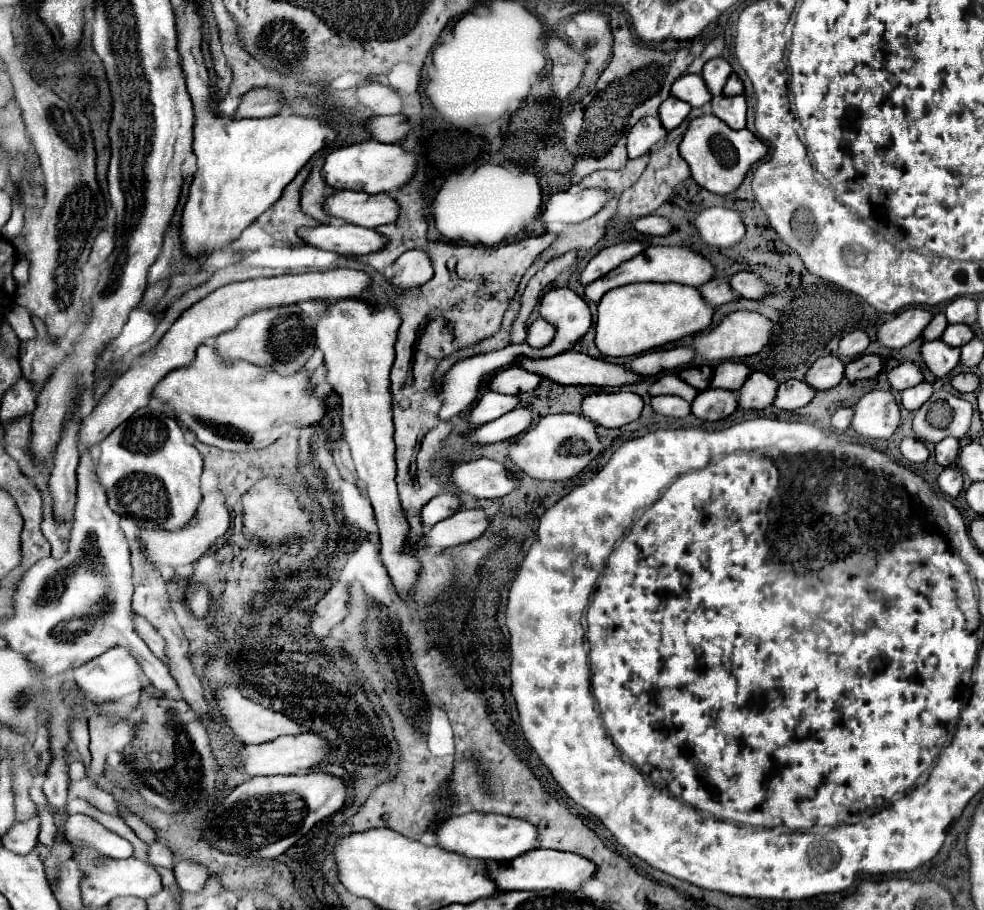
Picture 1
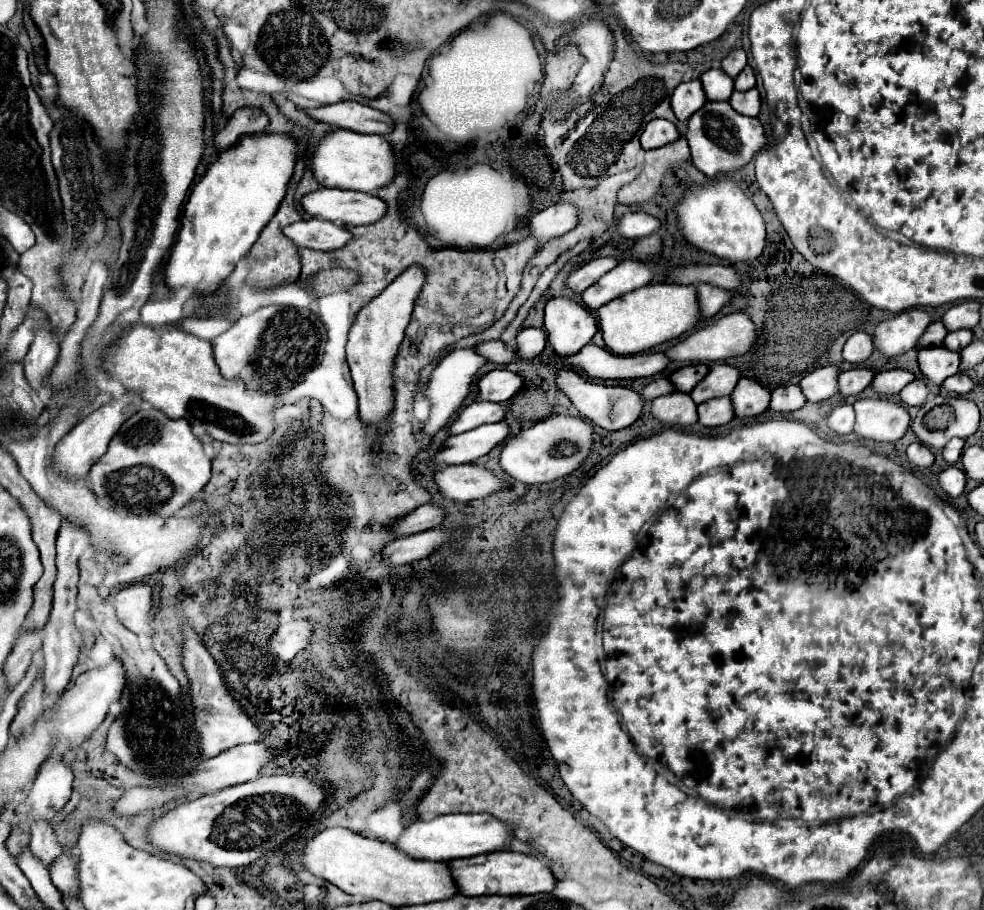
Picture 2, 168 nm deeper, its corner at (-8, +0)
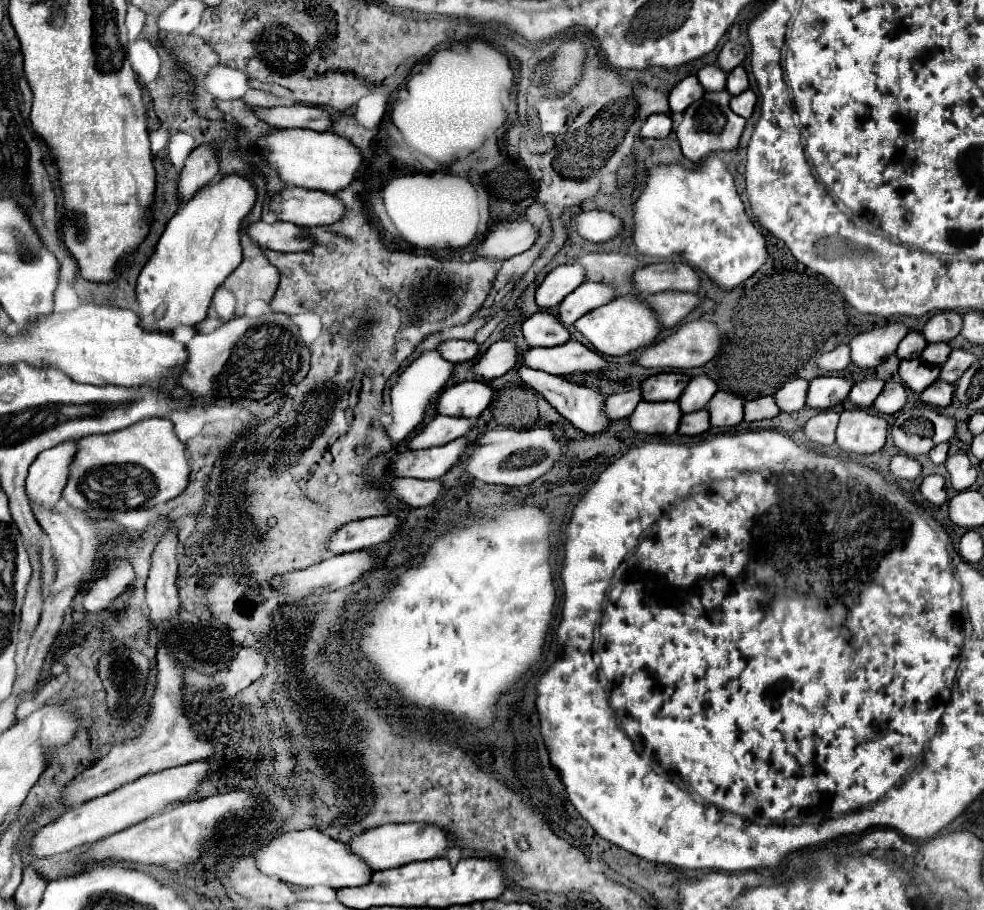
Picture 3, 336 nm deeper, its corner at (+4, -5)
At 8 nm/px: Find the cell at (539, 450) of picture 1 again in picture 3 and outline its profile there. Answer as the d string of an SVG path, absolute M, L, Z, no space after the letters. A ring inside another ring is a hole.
M500 428L500 430L486 430L476 440L476 446L470 458L466 460L464 468L472 478L488 484L524 486L546 474L558 456L560 456L560 446L548 428L532 428L532 430ZM514 456L520 456L518 466L514 466Z

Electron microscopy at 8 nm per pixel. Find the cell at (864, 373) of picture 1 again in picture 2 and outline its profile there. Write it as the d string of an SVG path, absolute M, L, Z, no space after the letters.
M854 367L848 371L842 371L838 375L838 385L840 385L840 393L842 395L856 395L860 391L864 391L874 379L874 371L866 369L866 367Z

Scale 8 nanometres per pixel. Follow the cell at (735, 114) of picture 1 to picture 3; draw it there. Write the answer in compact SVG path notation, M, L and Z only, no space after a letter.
M746 90L746 92L732 98L730 108L742 118L750 118L750 114L754 110L754 104L756 104L756 94L752 90Z

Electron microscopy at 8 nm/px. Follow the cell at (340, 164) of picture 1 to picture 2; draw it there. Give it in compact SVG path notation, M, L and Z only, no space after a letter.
M338 129L328 133L314 153L312 171L322 187L352 189L362 193L374 193L394 181L396 157L392 145L380 135L362 135L348 129Z

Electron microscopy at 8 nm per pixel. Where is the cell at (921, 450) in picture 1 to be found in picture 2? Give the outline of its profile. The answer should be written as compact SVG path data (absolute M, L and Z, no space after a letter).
M922 443L908 445L906 455L908 455L910 463L914 463L918 467L930 467L934 463L934 453L926 445L922 445Z

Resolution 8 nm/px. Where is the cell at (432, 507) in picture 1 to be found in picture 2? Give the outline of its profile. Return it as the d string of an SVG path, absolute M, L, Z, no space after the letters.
M428 503L428 505L414 509L410 515L398 519L396 523L392 523L392 527L398 535L412 535L412 533L422 533L428 529L434 529L444 519L446 519L446 511L440 505Z

